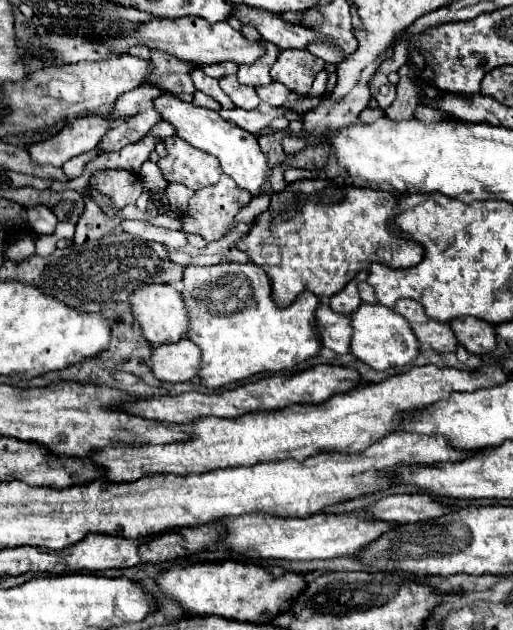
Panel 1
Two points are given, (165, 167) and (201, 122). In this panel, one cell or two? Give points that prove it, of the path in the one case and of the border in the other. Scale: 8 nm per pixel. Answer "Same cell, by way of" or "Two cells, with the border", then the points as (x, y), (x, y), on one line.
Two cells, with the border (175, 135), (188, 142), (190, 146), (216, 156), (224, 171), (224, 175)

